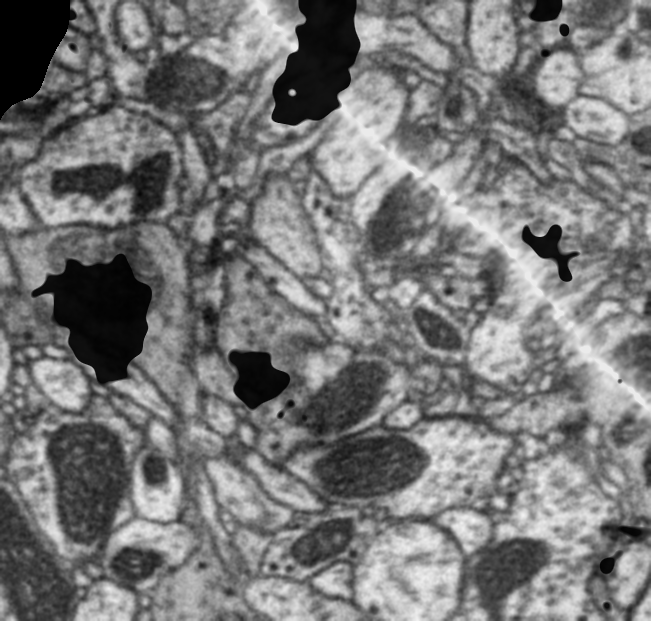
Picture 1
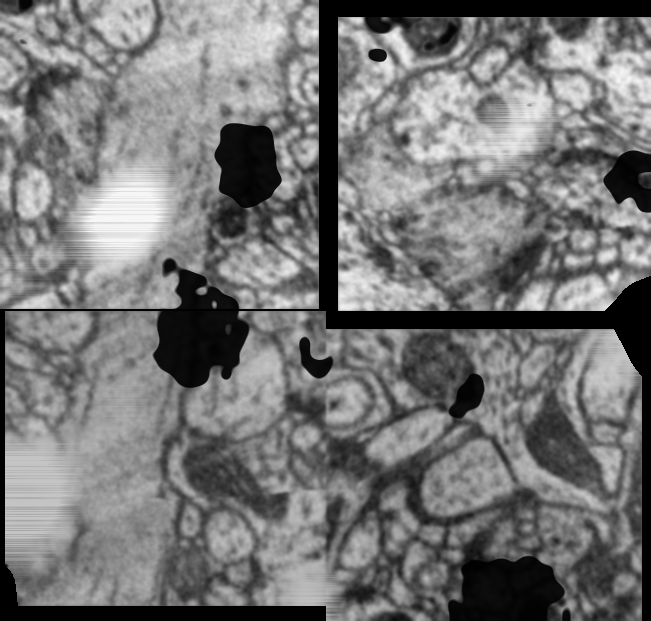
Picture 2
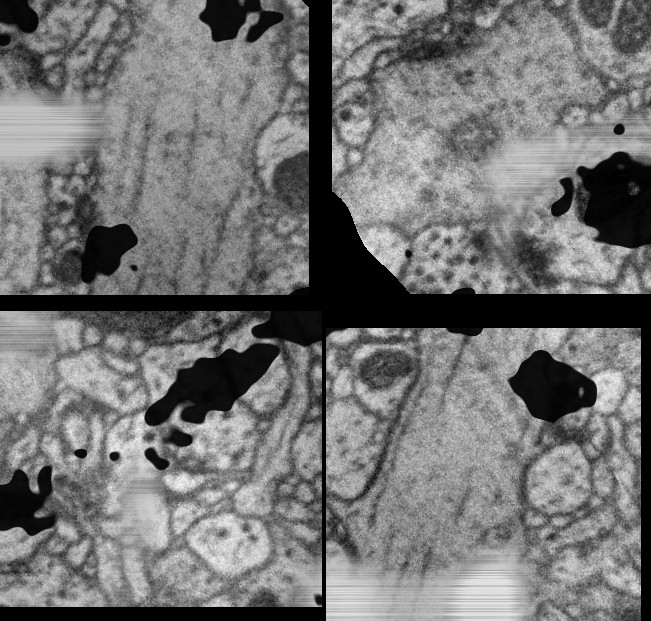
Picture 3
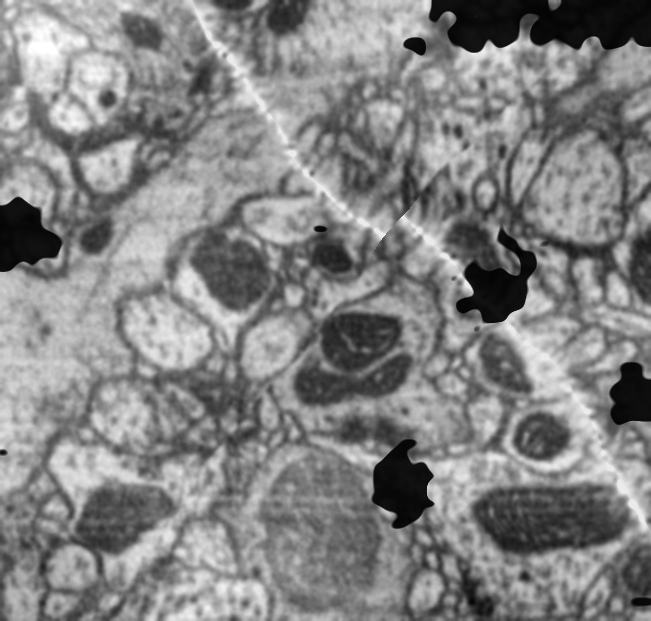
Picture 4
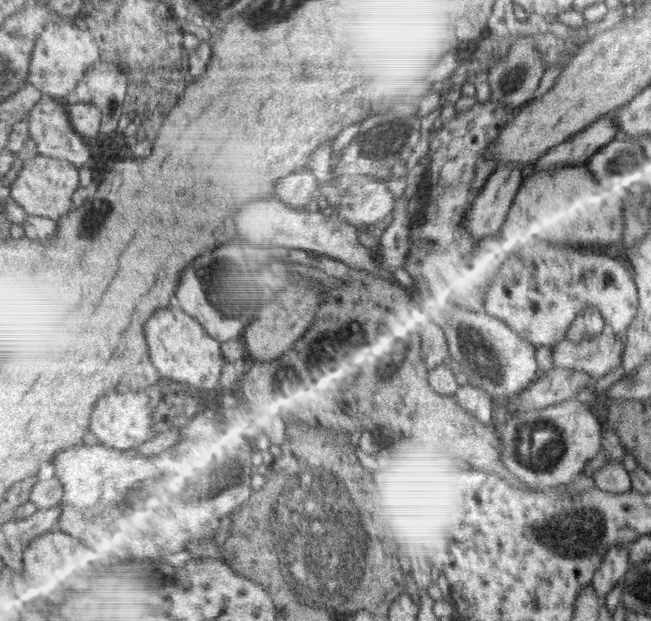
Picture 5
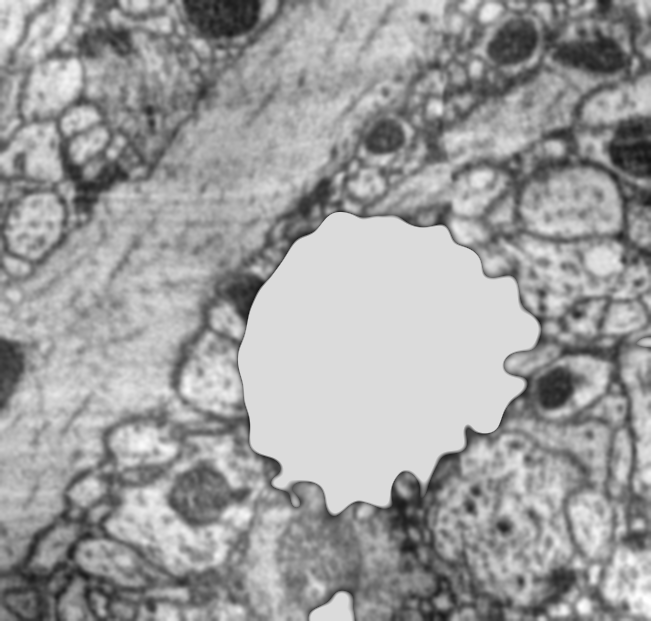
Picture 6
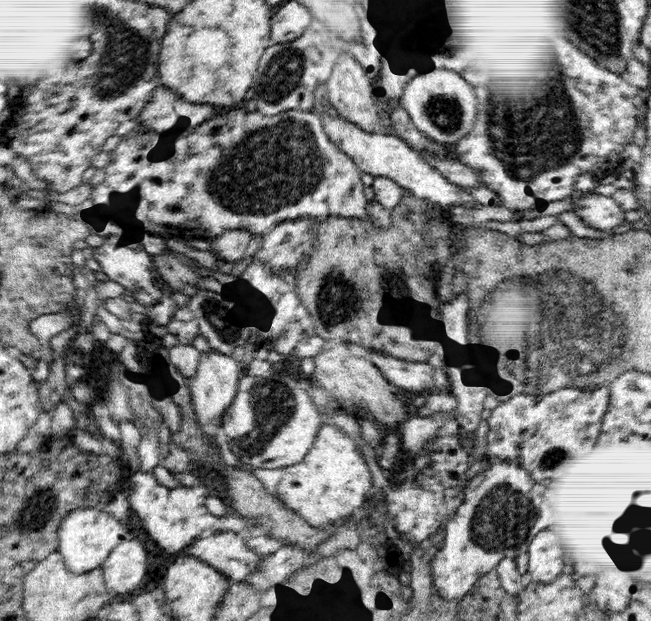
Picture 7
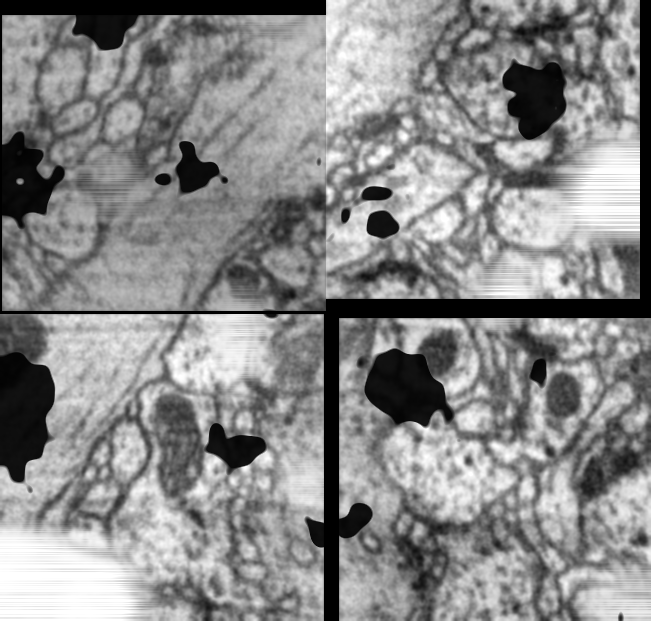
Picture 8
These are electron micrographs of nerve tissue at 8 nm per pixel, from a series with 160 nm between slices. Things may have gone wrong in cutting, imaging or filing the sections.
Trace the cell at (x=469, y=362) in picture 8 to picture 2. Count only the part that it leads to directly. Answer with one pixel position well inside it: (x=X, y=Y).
(x=427, y=29)

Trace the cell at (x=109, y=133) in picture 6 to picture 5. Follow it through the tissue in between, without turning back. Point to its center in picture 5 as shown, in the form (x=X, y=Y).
(x=88, y=119)

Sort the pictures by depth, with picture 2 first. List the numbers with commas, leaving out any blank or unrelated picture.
2, 8, 3, 6, 5, 4, 7, 1

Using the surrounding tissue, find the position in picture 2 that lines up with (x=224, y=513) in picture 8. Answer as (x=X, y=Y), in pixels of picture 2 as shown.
(x=355, y=248)

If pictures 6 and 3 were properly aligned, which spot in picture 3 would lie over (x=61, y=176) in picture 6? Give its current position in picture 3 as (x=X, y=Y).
(x=594, y=435)

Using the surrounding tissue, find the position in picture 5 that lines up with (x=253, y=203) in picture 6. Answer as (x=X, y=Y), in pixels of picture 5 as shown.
(x=238, y=190)

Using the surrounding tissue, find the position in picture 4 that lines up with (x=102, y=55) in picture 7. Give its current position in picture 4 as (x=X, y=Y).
(x=612, y=74)

